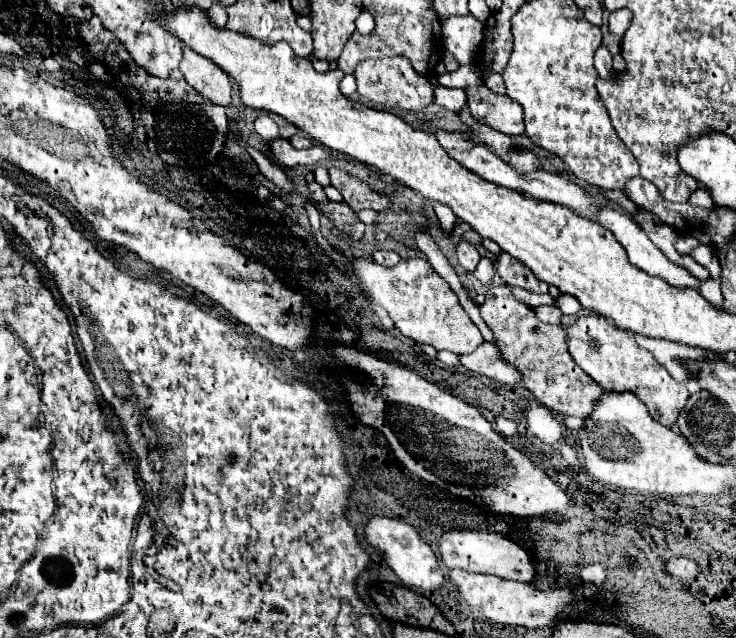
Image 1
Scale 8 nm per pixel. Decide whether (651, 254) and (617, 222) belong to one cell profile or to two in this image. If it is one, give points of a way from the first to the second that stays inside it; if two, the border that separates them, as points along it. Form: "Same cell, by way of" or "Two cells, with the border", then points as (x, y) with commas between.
Same cell, by way of (648, 247)

